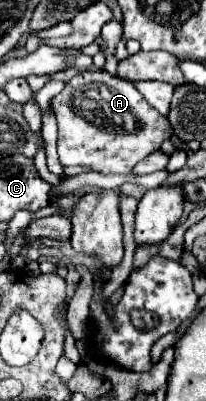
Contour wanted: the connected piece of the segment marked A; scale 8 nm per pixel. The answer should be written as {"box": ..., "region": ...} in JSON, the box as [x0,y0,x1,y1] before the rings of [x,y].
{"box":[53,69,173,175],"region":[[[101,69],[77,73],[67,87],[53,97],[53,109],[59,125],[57,151],[61,165],[83,165],[97,173],[127,175],[173,135],[167,117],[159,115],[131,81],[123,81]]]}

